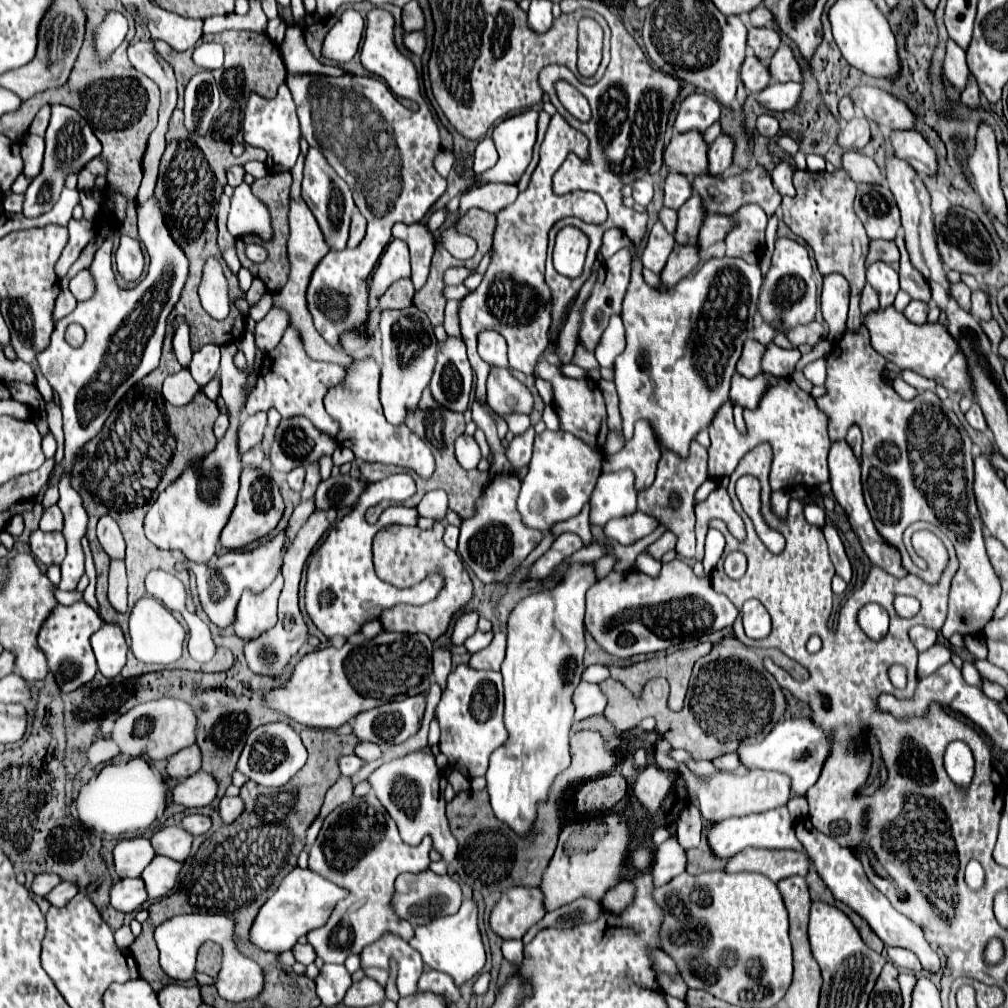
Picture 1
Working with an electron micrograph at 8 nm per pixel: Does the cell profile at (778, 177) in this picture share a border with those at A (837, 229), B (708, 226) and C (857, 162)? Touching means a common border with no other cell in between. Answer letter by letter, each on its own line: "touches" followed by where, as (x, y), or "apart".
A: touches (793, 186)
B: apart
C: apart

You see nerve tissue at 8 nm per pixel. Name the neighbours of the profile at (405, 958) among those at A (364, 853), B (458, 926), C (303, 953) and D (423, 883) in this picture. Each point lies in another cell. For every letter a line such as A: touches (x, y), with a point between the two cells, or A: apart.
A: touches (382, 936)
B: touches (418, 953)
C: apart
D: apart

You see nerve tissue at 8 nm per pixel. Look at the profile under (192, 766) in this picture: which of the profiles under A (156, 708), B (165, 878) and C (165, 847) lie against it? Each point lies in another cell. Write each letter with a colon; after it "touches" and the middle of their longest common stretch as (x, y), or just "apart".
A: touches (181, 749)
B: apart
C: apart

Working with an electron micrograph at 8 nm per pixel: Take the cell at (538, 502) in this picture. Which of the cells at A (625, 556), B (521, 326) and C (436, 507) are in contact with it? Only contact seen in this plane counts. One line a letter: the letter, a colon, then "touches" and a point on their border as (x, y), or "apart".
A: apart
B: apart
C: apart

